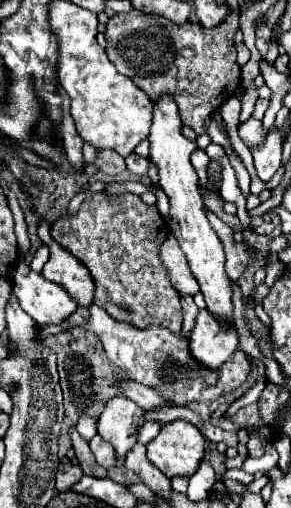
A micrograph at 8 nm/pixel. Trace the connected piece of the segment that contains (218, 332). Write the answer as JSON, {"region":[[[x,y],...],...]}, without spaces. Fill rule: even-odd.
{"region":[[[202,309],[196,317],[196,327],[190,333],[190,355],[206,369],[218,369],[226,363],[238,345],[236,329],[228,329],[216,321],[208,309]]]}

